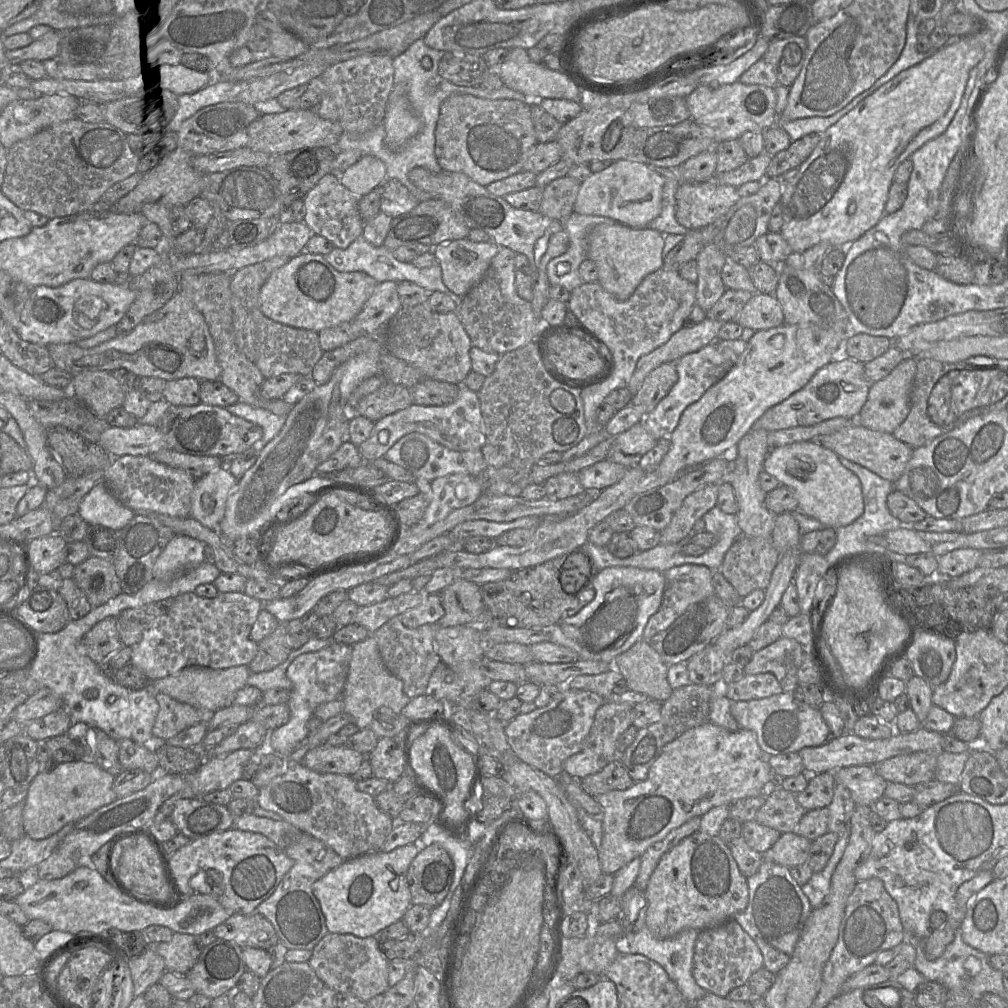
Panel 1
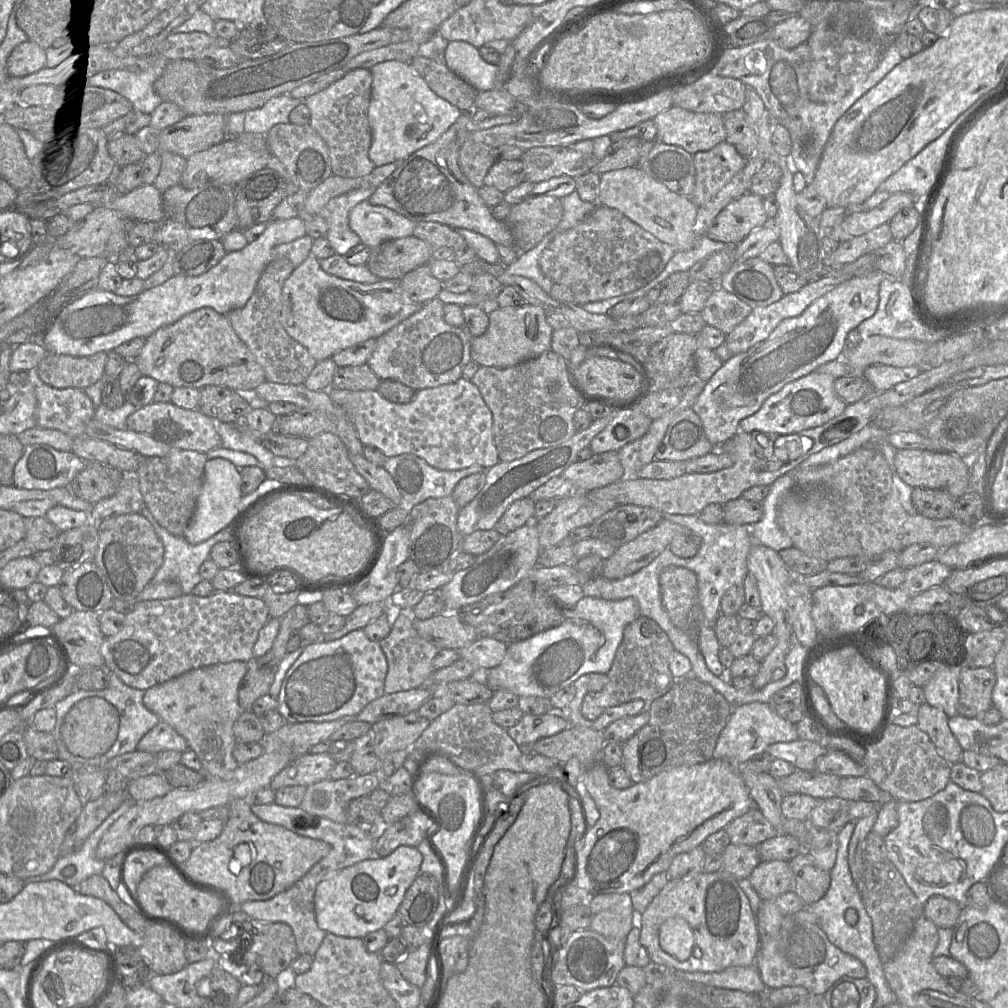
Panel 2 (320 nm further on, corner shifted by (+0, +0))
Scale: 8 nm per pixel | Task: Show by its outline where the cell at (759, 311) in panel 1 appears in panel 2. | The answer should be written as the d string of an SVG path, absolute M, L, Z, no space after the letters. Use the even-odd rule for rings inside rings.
M715 285L712 294L707 299L700 312L707 325L729 334L753 310L737 296Z

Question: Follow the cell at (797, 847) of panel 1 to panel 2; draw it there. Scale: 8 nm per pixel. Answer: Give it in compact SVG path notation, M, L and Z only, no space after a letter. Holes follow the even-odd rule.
M762 861L748 879L762 901L776 900L780 895L794 891L795 878L788 861Z

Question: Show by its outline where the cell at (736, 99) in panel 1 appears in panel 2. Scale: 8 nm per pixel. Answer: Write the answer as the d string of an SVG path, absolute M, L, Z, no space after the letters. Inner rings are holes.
M672 106L653 118L657 128L656 140L665 144L679 146L692 155L700 151L710 150L726 139L722 115L693 112L678 106Z

